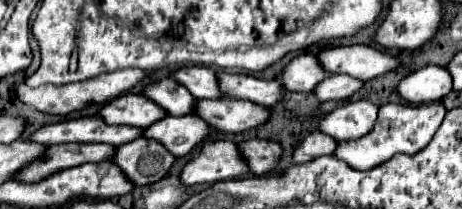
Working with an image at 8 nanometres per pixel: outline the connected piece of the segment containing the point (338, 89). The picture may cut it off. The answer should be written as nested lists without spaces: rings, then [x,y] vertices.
[[[332,75],[314,91],[320,101],[346,101],[364,87],[364,81],[350,75]]]

